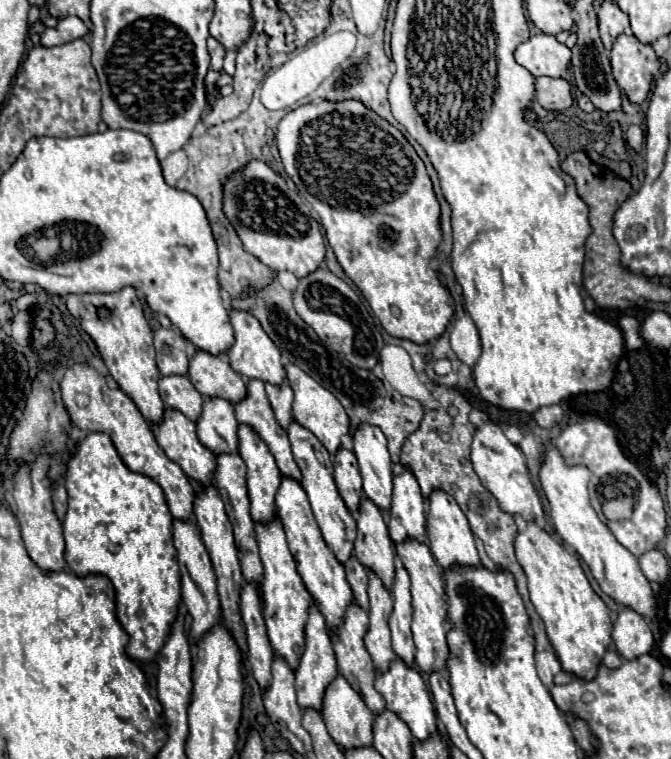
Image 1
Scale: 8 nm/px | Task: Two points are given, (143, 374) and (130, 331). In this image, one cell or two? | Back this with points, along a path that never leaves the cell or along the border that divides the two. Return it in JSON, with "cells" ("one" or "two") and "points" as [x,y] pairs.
{"cells":"one","points":[[141,367]]}

